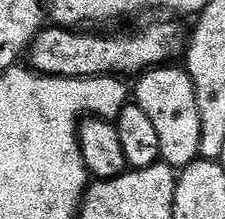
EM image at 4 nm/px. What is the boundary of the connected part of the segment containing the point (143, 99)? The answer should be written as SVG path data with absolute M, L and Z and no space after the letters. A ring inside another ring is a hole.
M162 64L150 68L136 79L135 105L147 112L159 135L161 161L167 166L184 168L201 158L201 113L195 96L195 84L188 70L173 65Z

